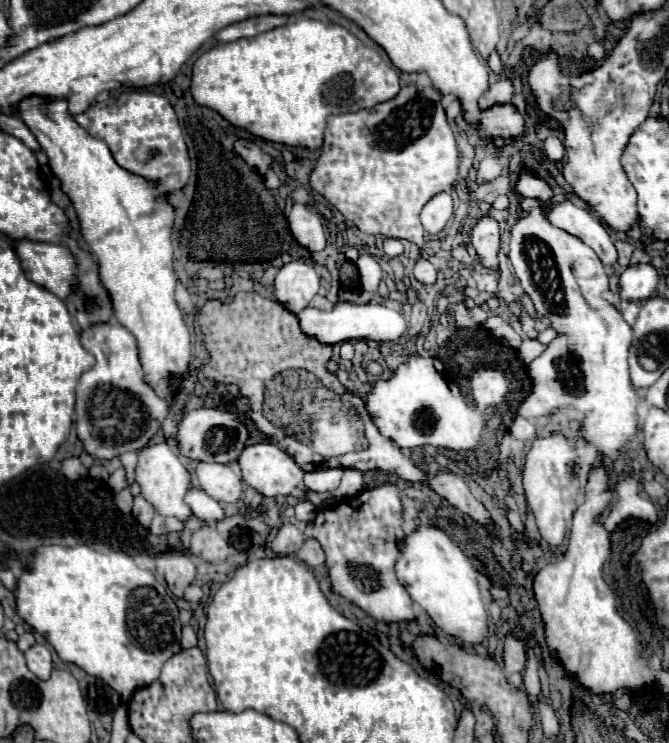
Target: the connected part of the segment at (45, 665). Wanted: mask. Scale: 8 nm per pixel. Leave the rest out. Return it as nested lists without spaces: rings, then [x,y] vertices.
[[[34,644],[24,656],[26,656],[26,664],[28,664],[30,672],[40,676],[42,680],[48,680],[50,670],[52,670],[52,658],[50,658],[48,648],[42,644]]]

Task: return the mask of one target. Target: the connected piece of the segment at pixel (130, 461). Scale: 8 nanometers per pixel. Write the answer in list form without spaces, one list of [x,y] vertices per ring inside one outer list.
[[[126,452],[126,454],[118,456],[118,458],[120,458],[120,462],[122,462],[124,470],[126,470],[126,480],[128,480],[128,486],[132,486],[132,484],[134,484],[134,466],[136,466],[136,456],[134,456],[132,452]]]

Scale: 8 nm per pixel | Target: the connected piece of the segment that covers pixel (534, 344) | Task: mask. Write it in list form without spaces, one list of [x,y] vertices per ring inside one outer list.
[[[524,340],[522,346],[518,348],[518,354],[520,354],[520,360],[522,360],[524,364],[530,364],[530,362],[532,362],[536,356],[540,356],[546,348],[548,348],[548,346],[542,344],[542,342],[538,342],[538,340]]]

